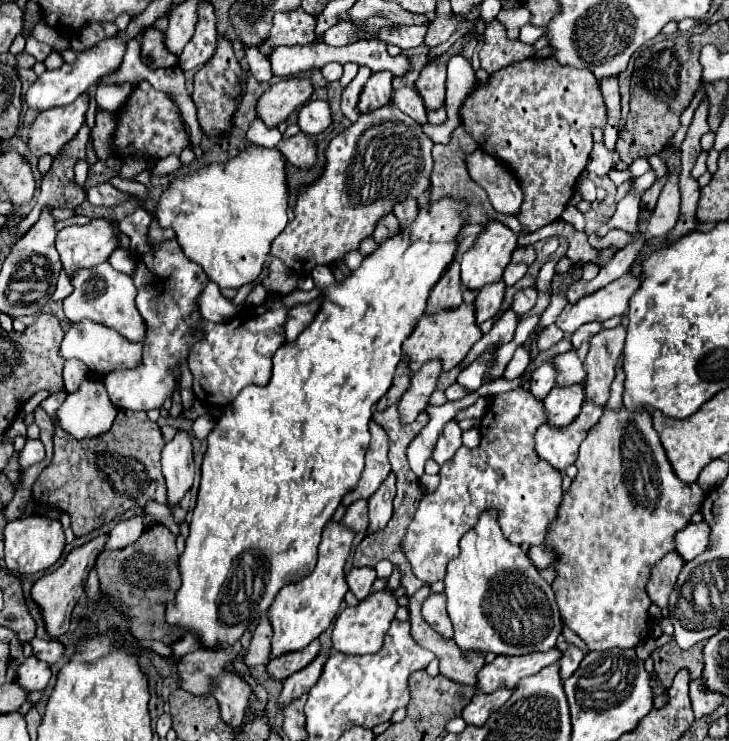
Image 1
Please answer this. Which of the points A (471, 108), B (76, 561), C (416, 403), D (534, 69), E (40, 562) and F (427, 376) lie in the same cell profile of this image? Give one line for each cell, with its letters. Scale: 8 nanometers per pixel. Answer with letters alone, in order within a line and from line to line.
A D
B
C F
E

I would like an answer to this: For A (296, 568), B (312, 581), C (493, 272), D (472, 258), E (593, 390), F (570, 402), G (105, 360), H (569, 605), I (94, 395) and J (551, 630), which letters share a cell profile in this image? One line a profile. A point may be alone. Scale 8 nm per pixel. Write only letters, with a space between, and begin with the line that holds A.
A
B
C D
E
F
G
H
I
J

